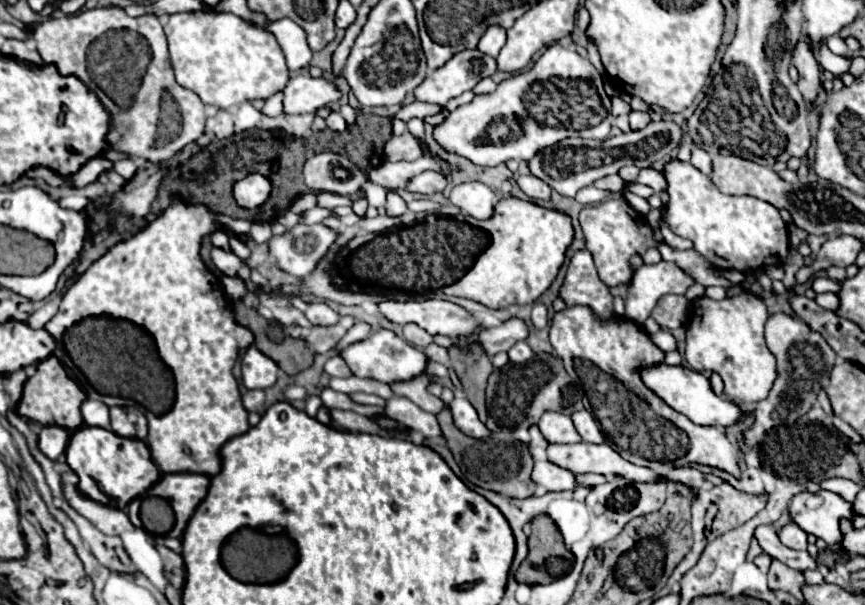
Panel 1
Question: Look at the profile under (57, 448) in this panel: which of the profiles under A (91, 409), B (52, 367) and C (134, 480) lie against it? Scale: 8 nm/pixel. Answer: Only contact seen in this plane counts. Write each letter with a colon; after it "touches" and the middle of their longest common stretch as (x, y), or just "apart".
A: apart
B: touches (58, 425)
C: touches (68, 442)

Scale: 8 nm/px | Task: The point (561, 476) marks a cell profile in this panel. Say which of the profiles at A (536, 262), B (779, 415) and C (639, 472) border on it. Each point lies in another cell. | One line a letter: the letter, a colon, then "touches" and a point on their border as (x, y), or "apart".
A: apart
B: apart
C: touches (558, 465)

